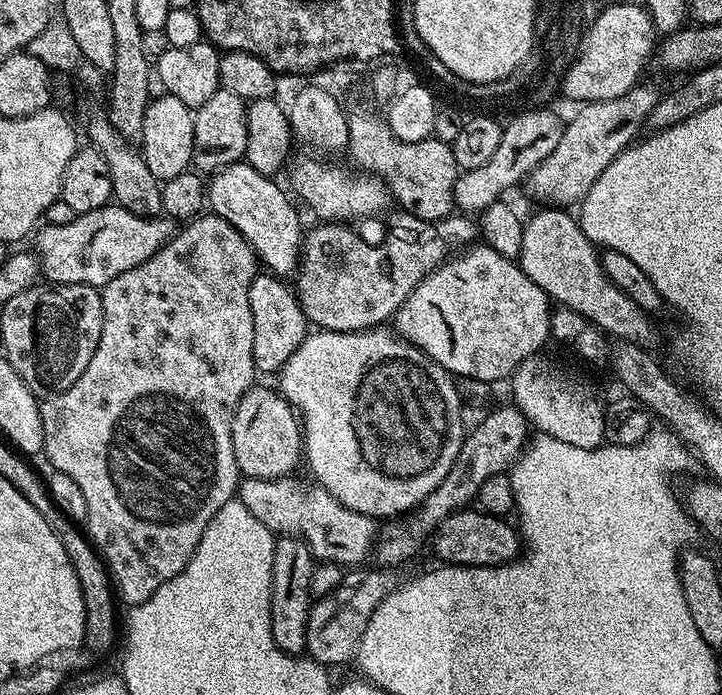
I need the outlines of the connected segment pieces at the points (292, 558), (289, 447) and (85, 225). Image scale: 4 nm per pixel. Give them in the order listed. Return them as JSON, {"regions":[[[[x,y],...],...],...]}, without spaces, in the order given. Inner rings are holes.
{"regions":[[[[287,534],[281,535],[277,539],[274,550],[274,566],[272,567],[270,626],[276,645],[291,656],[300,656],[306,649],[308,612],[314,603],[314,597],[310,590],[313,567],[314,557],[305,540]]],[[[253,386],[238,402],[234,422],[232,423],[232,437],[234,438],[234,458],[240,467],[241,477],[270,478],[282,480],[293,475],[296,463],[302,460],[302,424],[298,419],[295,408],[280,395],[275,387],[259,388]]],[[[109,206],[79,213],[66,225],[45,223],[35,233],[34,251],[45,281],[53,284],[88,284],[100,290],[118,278],[118,274],[126,274],[126,270],[142,266],[142,262],[153,256],[173,235],[173,221],[167,218],[139,216],[130,214],[130,210],[125,208]]]]}

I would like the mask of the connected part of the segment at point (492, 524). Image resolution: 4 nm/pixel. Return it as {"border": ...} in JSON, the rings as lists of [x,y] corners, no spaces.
{"border":[[[465,510],[450,514],[443,520],[434,533],[436,552],[441,556],[443,563],[448,566],[461,568],[493,568],[496,564],[507,564],[519,557],[522,552],[522,537],[515,527],[508,525],[507,519],[491,516],[489,512],[479,510]]]}

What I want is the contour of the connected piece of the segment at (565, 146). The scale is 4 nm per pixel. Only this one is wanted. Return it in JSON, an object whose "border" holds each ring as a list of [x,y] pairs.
{"border":[[[641,82],[618,98],[579,105],[575,109],[577,112],[573,114],[572,121],[569,119],[565,123],[564,133],[558,146],[554,146],[554,151],[528,175],[526,189],[528,188],[529,194],[536,200],[545,200],[543,203],[548,206],[579,205],[590,190],[590,186],[598,182],[602,170],[606,170],[606,166],[610,166],[610,162],[614,162],[614,158],[618,158],[621,152],[641,135],[640,127],[643,129],[647,125],[648,115],[650,110],[654,110],[657,99],[658,92],[655,92],[647,82]]]}

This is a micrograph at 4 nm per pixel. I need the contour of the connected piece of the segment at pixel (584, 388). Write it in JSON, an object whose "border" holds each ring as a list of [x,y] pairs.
{"border":[[[543,356],[526,359],[510,378],[513,405],[529,420],[529,425],[541,435],[557,438],[570,446],[598,448],[605,443],[603,399],[596,397],[592,384],[576,372]]]}

